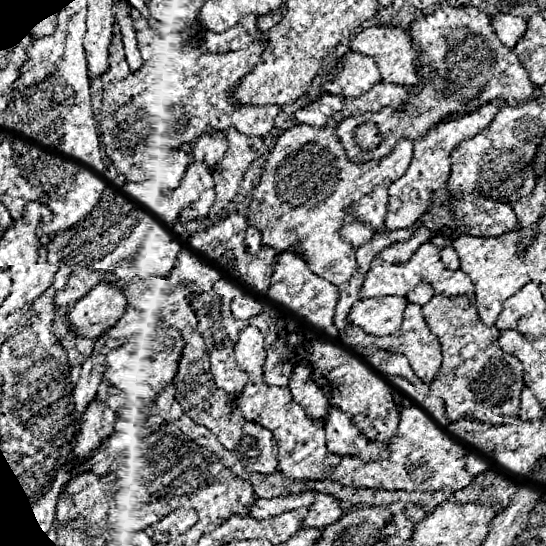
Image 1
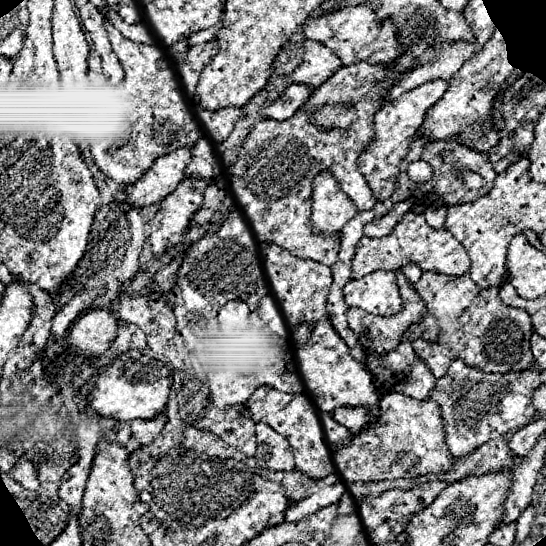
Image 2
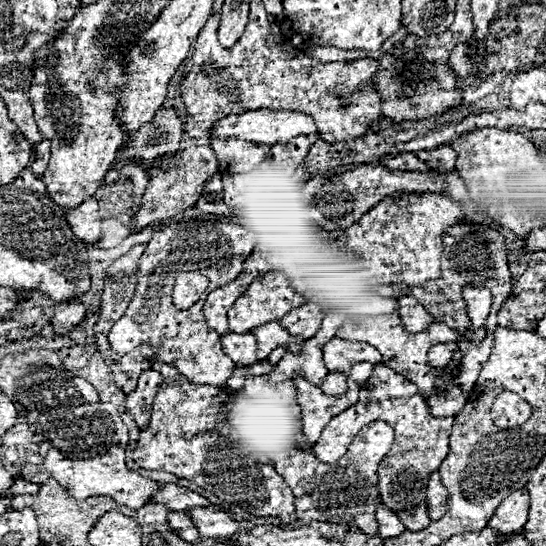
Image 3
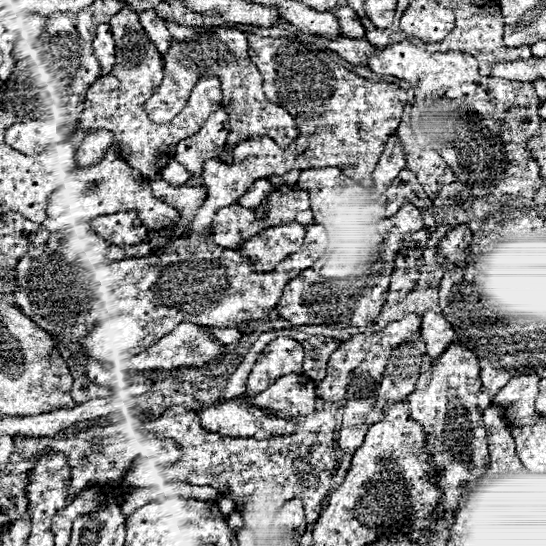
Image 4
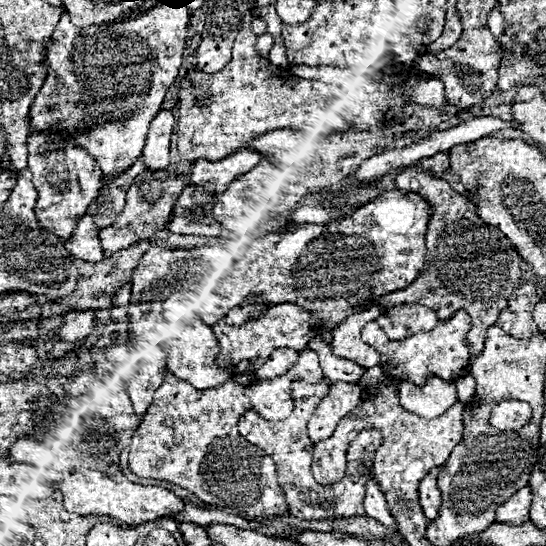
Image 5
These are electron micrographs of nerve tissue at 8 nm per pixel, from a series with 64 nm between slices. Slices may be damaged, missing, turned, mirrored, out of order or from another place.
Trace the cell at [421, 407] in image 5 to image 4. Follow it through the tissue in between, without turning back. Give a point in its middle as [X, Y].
[90, 151]

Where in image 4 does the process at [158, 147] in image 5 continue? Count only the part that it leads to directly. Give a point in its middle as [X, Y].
[358, 413]

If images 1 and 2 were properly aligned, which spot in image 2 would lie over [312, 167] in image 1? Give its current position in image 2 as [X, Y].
[280, 159]

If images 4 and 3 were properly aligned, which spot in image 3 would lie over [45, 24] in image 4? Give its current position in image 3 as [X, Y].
[493, 515]

